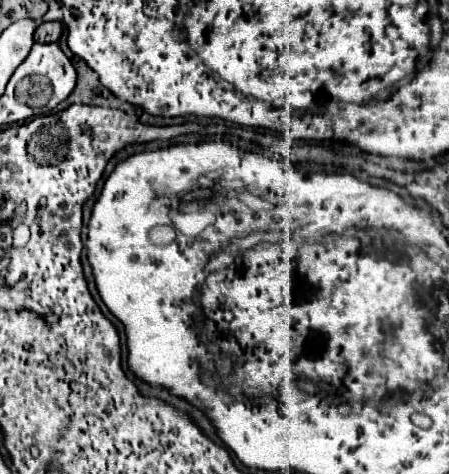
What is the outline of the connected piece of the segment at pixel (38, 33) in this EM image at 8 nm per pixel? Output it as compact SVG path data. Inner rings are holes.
M43 22L35 30L35 42L57 42L61 38L63 24L61 22Z

